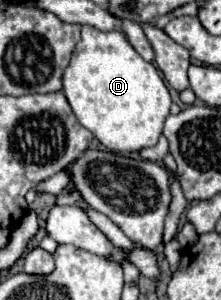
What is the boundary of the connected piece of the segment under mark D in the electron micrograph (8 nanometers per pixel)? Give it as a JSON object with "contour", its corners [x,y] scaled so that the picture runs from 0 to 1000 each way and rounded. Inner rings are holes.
{"contour":[[[371,87],[371,133],[290,233],[290,320],[353,407],[398,427],[498,507],[624,507],[715,473],[778,327],[697,213],[643,200],[561,107],[452,107]]]}

